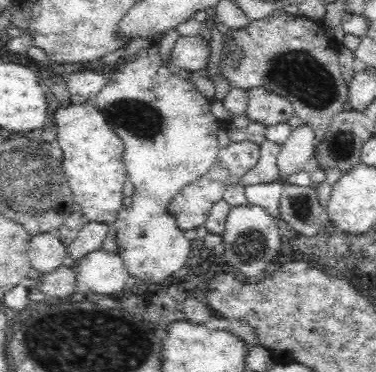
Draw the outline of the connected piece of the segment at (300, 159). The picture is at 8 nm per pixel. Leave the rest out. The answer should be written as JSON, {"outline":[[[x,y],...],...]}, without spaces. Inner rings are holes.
{"outline":[[[299,126],[292,130],[287,141],[280,146],[275,162],[280,173],[280,181],[304,170],[305,164],[311,160],[316,149],[315,142],[311,127]]]}

